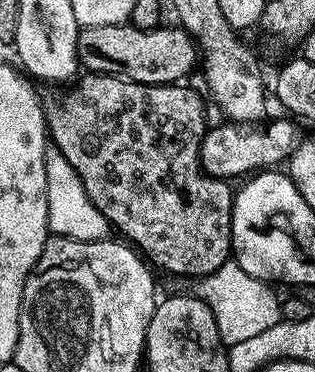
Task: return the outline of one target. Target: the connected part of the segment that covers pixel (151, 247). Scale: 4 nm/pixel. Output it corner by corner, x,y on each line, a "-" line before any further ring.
85,74
80,77
80,80
81,84
74,83
72,85
74,88
70,92
63,93
61,100
46,99
44,101
45,123
47,125
47,136
52,147
60,150
63,157
67,158
67,162
71,164
82,180
91,202
106,216
110,225
116,231
118,228
122,232
120,235
134,249
143,253
144,259
154,269
162,268
163,271
170,272
173,276
200,278
219,270
219,266
230,263
233,251
233,198
235,192
232,187
229,189
230,185
226,181
210,176
201,167
201,143
207,131
207,123
205,124
205,104
201,101
200,94
192,92
189,88
181,88
185,86
180,83
140,84
133,80
124,79
119,75

